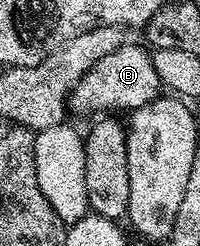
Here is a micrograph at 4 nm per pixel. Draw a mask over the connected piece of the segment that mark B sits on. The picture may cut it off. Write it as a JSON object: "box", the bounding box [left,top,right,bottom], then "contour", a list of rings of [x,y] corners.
{"box":[68,41,163,116],"contour":[[[126,41],[114,52],[100,59],[72,89],[68,100],[69,110],[73,114],[75,111],[78,115],[95,114],[94,116],[99,113],[118,113],[114,111],[129,113],[159,98],[163,86],[156,73],[154,56],[145,46],[142,47]]]}

